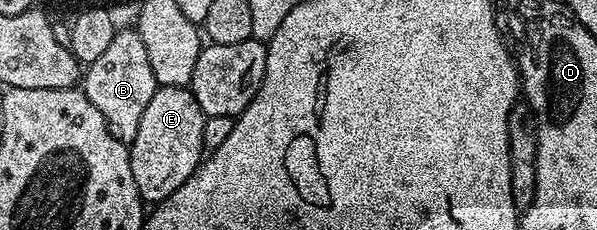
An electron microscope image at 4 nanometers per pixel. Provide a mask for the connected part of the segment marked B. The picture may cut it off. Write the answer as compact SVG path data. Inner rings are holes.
M136 28L118 29L111 44L99 55L99 60L88 63L83 70L83 89L87 100L103 112L103 120L107 120L107 128L115 140L126 144L135 140L135 132L139 132L139 120L143 120L143 112L157 91L155 72L151 72L151 60L147 60L147 48L143 45L143 36L139 36Z

